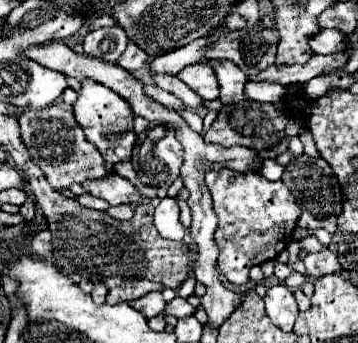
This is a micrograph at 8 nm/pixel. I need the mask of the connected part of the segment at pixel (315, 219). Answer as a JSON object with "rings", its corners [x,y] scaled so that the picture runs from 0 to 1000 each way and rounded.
{"rings":[[[855,449],[838,455],[838,461],[821,461],[799,484],[799,496],[788,507],[788,531],[816,536],[810,560],[821,566],[832,601],[844,606],[844,624],[832,636],[838,665],[866,665],[866,671],[905,665],[922,682],[933,682],[944,671],[939,641],[955,624],[955,554],[950,554],[950,536],[939,525],[922,478],[905,461],[877,466],[866,455],[855,455]]]}

